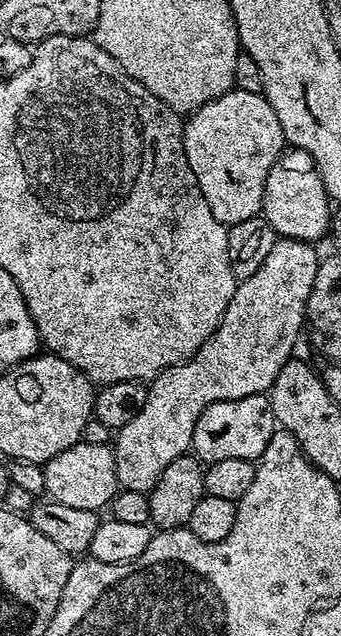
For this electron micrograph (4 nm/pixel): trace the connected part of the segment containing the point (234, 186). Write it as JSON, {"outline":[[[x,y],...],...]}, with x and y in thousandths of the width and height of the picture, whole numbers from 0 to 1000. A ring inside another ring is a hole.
{"outline":[[[680,140],[622,157],[619,162],[557,179],[540,192],[540,241],[572,272],[595,310],[630,344],[663,357],[762,336],[771,300],[795,263],[833,239],[836,214],[818,195],[818,184],[774,148]]]}

